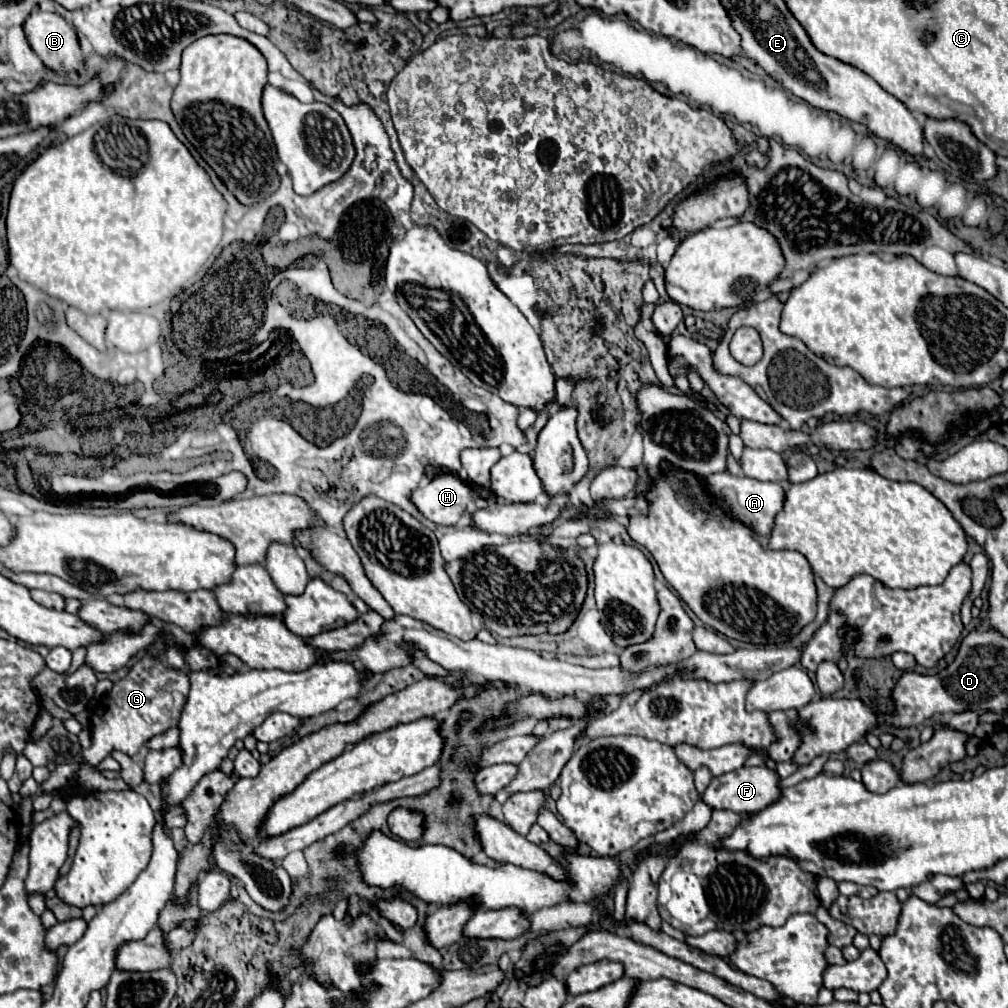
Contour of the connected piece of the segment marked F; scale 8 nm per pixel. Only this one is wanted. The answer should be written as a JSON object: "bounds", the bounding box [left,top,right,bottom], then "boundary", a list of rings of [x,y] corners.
{"bounds":[702,767,782,813],"boundary":[[[742,767],[738,771],[714,777],[710,787],[702,795],[702,799],[712,809],[730,809],[734,813],[758,813],[758,811],[766,809],[766,805],[772,805],[774,801],[778,801],[778,797],[782,797],[780,781],[782,781],[782,777],[774,769]]]}

